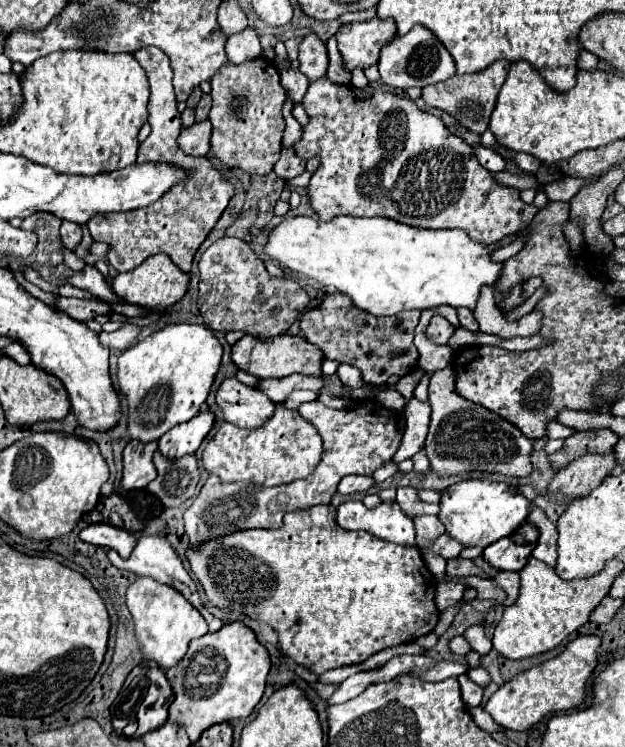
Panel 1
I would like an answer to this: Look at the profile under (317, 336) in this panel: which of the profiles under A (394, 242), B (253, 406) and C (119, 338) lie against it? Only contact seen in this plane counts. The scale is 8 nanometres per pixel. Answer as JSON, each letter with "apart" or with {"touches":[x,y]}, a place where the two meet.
{"A":{"touches":[370,312]},"B":"apart","C":"apart"}

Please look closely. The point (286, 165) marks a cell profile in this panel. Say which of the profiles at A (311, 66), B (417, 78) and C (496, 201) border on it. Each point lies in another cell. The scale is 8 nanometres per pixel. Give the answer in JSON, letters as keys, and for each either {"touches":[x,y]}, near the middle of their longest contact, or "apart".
{"A":"apart","B":"apart","C":{"touches":[298,156]}}

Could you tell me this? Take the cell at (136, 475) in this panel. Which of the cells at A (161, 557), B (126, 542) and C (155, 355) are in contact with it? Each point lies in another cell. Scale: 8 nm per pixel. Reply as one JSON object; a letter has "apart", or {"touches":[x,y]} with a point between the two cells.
{"A":"apart","B":"apart","C":{"touches":[143,441]}}

